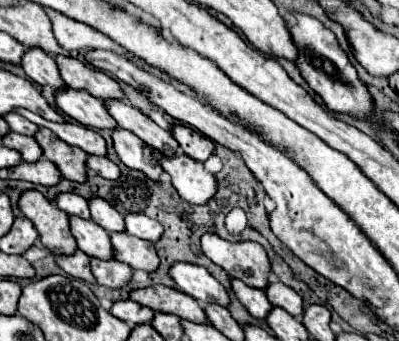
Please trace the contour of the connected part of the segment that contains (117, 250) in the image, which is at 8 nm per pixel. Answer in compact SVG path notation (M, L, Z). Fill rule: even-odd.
M125 231L109 233L111 245L113 245L113 257L121 263L127 263L131 269L143 269L151 273L151 269L157 269L159 257L155 253L153 243L145 239L137 239Z

